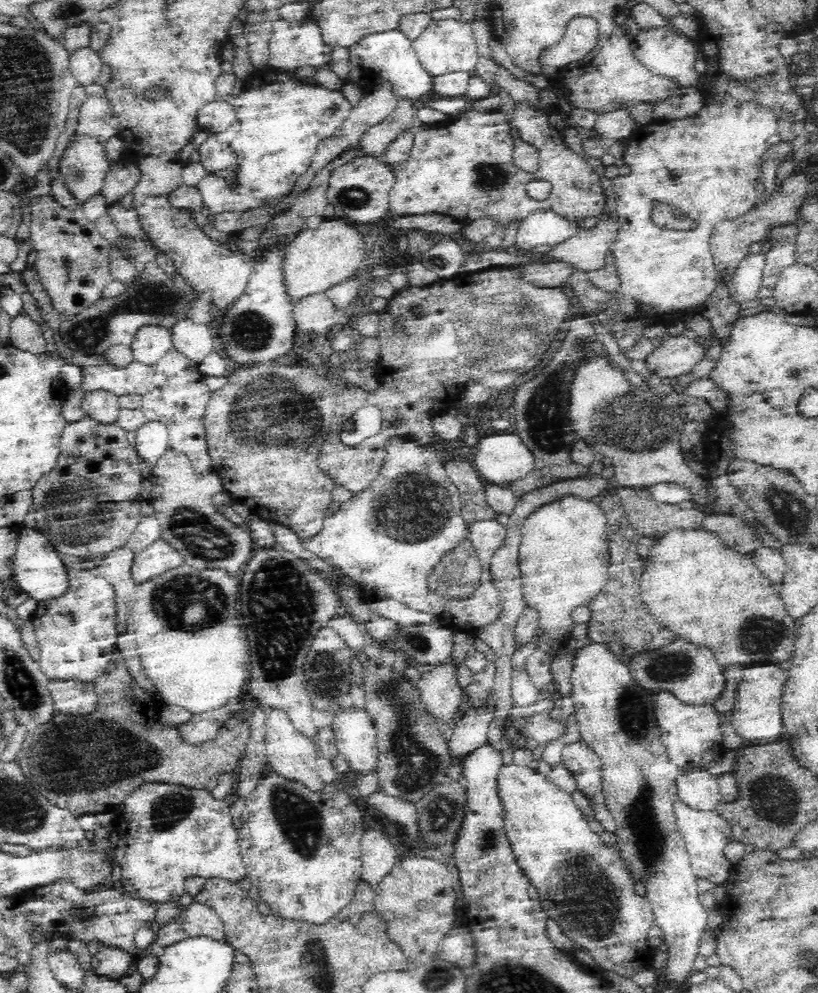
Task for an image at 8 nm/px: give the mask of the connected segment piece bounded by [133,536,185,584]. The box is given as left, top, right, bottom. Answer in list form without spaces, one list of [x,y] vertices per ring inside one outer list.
[[[160,536],[144,550],[135,553],[133,578],[137,584],[142,584],[152,576],[158,576],[182,564],[185,564],[182,551]]]

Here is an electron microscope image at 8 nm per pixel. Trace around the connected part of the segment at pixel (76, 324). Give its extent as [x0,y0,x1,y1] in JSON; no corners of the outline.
[55,259,200,359]

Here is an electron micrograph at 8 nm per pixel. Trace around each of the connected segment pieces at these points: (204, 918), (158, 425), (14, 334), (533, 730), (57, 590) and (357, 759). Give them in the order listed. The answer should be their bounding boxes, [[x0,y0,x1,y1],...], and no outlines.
[[181,899,224,940],[134,420,169,466],[7,312,48,356],[508,714,565,742],[13,525,68,602],[332,710,378,776]]

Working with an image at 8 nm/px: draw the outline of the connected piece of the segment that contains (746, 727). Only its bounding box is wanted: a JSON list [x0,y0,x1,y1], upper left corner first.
[728,664,789,744]

